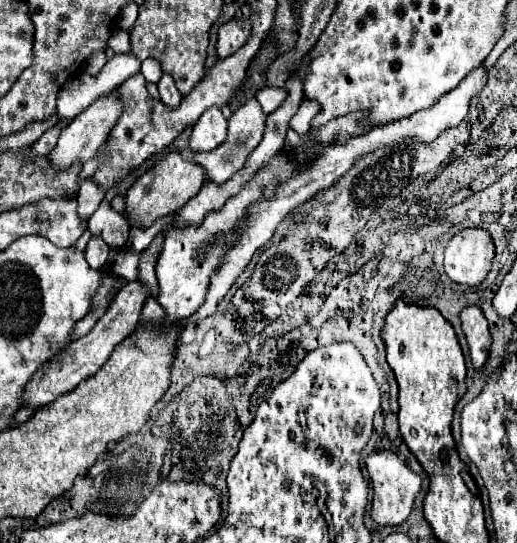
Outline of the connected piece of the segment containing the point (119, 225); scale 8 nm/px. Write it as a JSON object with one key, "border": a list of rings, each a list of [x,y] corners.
{"border":[[[116,182],[116,186],[112,186],[106,191],[100,208],[88,220],[88,230],[92,232],[92,236],[102,238],[110,248],[122,248],[126,244],[128,232],[130,232],[128,220],[110,208],[110,200],[112,200],[112,196],[117,195],[117,191],[118,182]]]}

